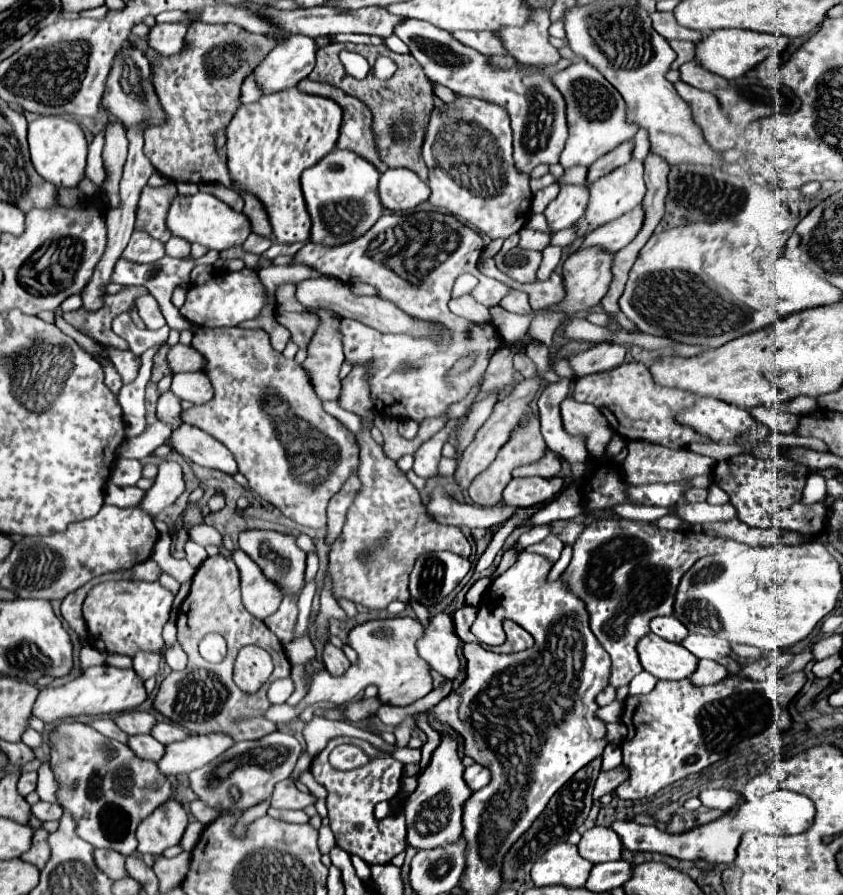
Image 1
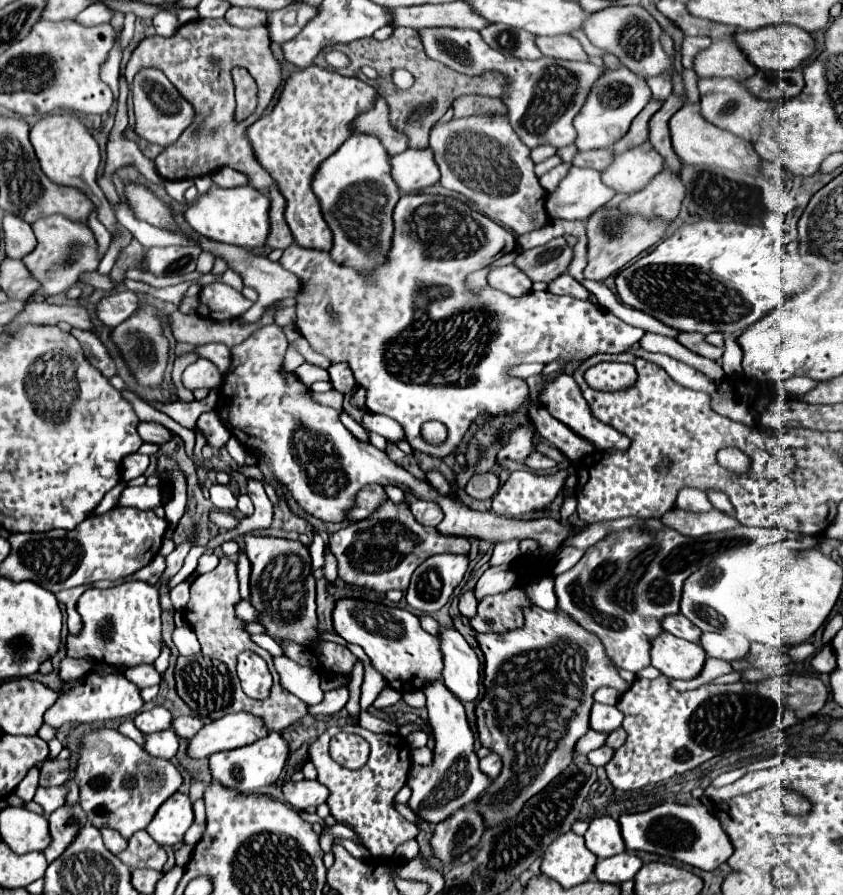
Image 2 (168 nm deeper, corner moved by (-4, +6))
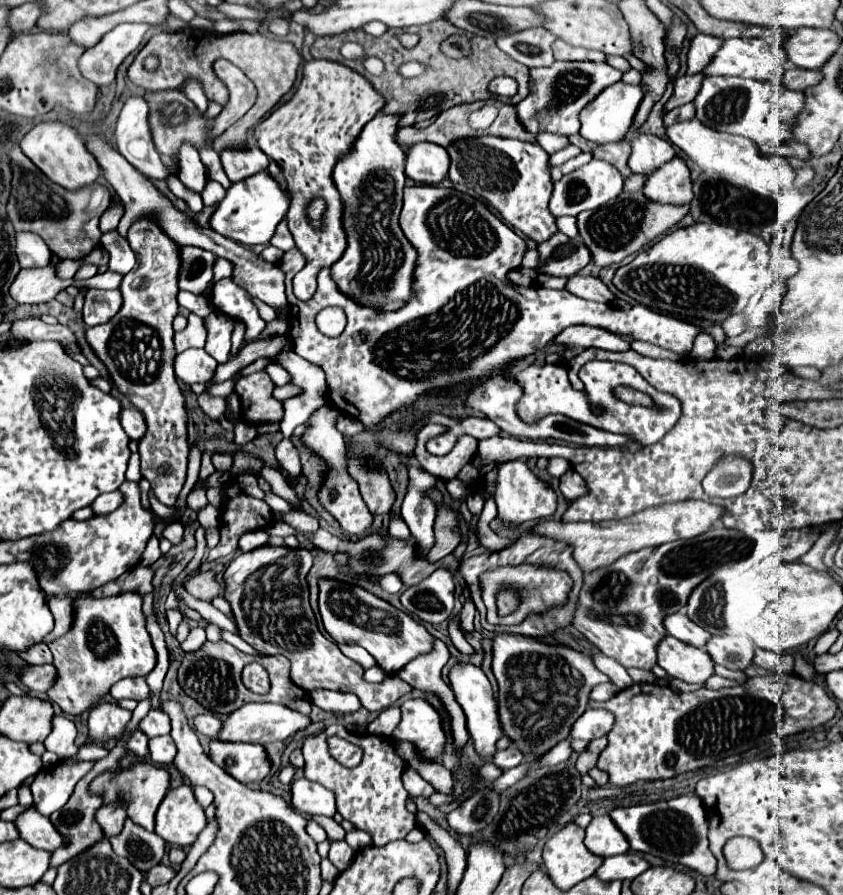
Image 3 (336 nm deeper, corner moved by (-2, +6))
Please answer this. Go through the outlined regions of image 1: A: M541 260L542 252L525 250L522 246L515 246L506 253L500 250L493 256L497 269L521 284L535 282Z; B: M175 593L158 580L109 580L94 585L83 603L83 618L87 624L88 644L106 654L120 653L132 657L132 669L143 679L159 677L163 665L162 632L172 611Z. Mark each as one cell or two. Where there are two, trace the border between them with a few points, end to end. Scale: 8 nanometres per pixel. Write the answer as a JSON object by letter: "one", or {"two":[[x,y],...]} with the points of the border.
{"A":"one","B":{"two":[[160,652],[158,650],[141,649],[132,657]]}}

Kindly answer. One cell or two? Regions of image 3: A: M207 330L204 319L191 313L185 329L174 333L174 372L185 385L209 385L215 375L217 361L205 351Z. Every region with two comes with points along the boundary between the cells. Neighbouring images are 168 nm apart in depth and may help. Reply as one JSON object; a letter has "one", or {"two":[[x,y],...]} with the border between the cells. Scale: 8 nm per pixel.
{"A":{"two":[[203,348],[187,348],[176,354]]}}

